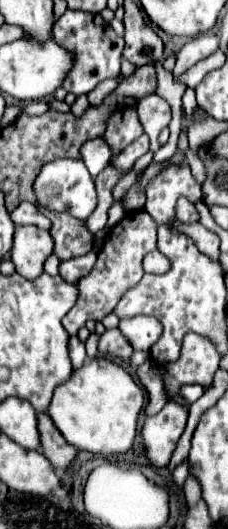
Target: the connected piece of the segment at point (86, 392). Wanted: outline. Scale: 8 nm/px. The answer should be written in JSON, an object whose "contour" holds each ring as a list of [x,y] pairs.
{"contour":[[[105,356],[87,360],[73,376],[55,388],[47,414],[55,422],[55,428],[77,450],[93,454],[123,454],[133,446],[137,418],[143,408],[141,386],[117,364]]]}

